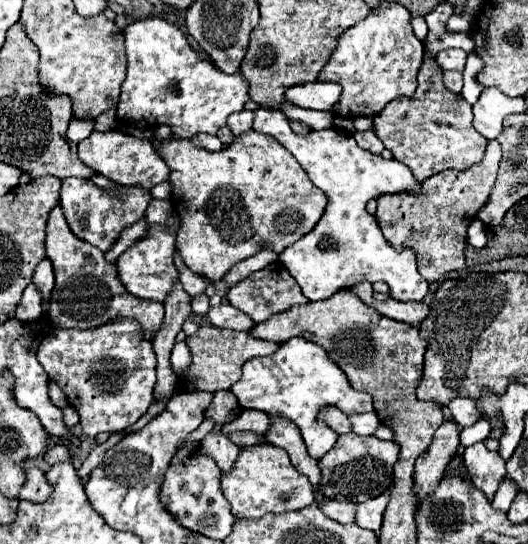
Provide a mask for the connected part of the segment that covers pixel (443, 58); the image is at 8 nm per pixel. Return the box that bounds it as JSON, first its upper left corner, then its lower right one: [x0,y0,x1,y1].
[437,48,467,70]

